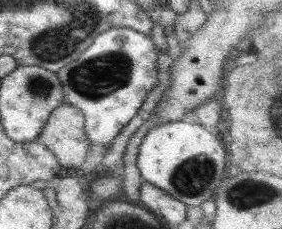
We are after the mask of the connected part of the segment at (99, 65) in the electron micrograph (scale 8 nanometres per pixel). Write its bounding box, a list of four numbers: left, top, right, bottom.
[56,28,158,146]

